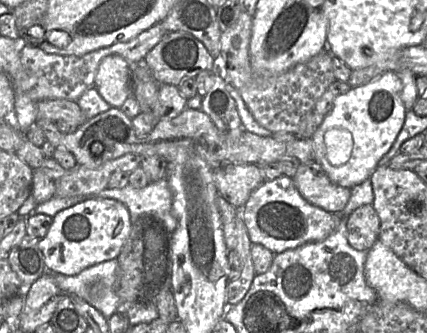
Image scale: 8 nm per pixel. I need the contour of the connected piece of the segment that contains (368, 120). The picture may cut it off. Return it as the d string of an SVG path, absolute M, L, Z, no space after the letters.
M386 71L377 79L338 96L331 111L324 118L313 136L315 161L335 184L353 188L368 180L381 158L389 151L404 124L406 108L401 100L402 84L397 73Z

